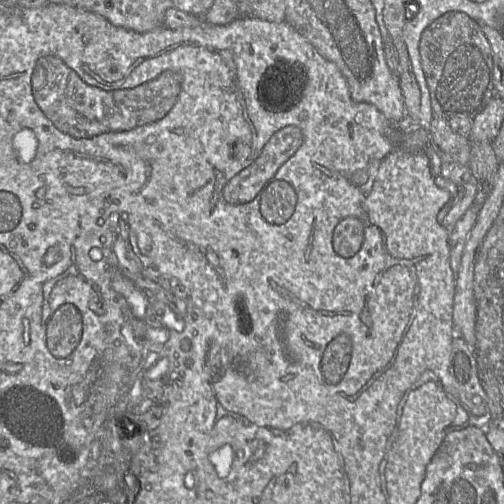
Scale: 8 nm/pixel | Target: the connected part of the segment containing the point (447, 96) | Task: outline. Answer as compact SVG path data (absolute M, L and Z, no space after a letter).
M447 12L433 21L422 33L419 50L433 116L474 118L496 96L492 47L480 24L466 13Z

